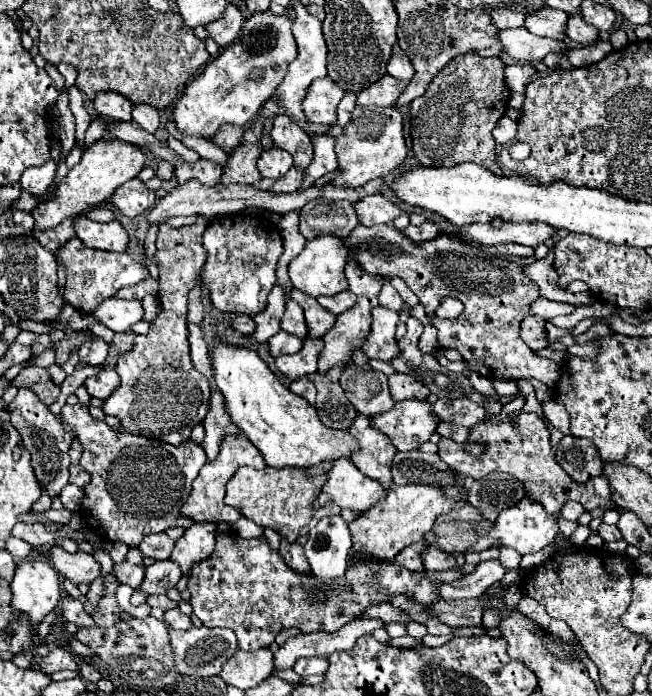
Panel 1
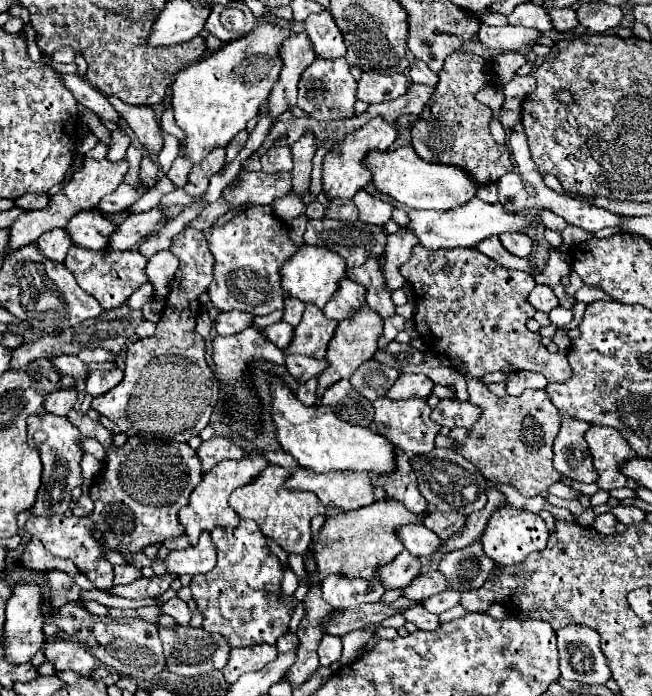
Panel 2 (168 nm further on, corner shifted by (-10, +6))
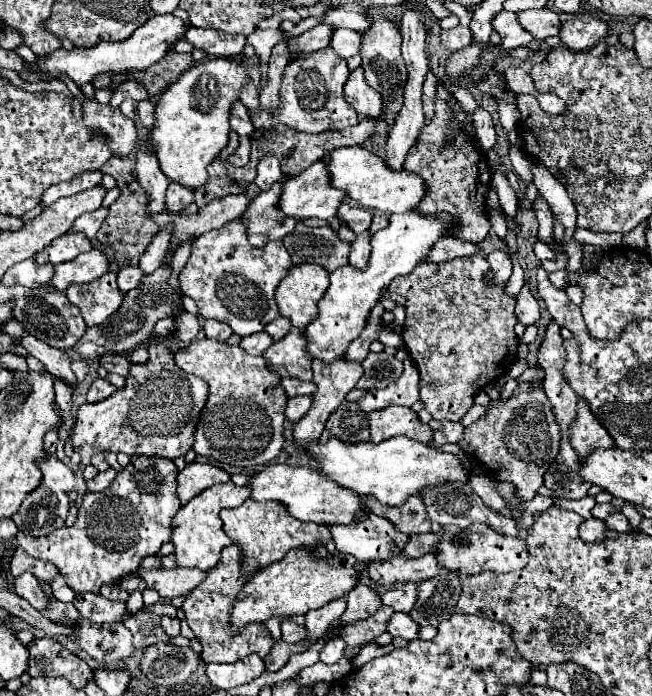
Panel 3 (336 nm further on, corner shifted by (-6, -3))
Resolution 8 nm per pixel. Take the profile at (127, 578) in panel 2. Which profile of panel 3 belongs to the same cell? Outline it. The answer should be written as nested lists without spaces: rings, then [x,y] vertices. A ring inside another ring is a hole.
[[[102,585],[100,593],[102,593],[104,597],[108,597],[108,599],[118,599],[118,601],[126,601],[126,599],[128,599],[128,595],[130,595],[128,591],[120,589],[118,585]]]

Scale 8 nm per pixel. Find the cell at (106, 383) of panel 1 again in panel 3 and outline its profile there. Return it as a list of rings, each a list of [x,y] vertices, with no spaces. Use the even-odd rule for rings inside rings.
[[[96,379],[96,381],[90,385],[86,399],[88,399],[88,403],[98,403],[98,401],[110,397],[114,391],[116,391],[116,387],[114,387],[112,383],[108,383],[106,379]]]

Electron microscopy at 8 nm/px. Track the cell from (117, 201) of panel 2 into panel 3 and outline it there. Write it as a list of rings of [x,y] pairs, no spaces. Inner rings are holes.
[[[100,207],[96,211],[92,211],[92,213],[84,213],[84,215],[80,215],[80,219],[74,221],[70,233],[78,231],[78,233],[84,233],[86,237],[92,239],[96,235],[96,231],[100,229],[104,217],[108,217],[108,207]]]

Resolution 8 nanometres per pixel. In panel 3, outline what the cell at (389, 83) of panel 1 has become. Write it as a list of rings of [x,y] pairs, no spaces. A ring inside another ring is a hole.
[[[358,67],[356,71],[350,73],[350,77],[344,85],[344,97],[356,109],[358,115],[376,119],[382,113],[382,97],[380,97],[380,93],[376,93],[376,89],[372,89],[366,83],[362,67]]]

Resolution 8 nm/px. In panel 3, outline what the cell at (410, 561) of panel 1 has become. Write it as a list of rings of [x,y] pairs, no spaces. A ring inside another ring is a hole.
[[[358,583],[348,595],[346,595],[346,611],[342,615],[342,625],[348,625],[352,621],[358,621],[358,619],[366,619],[370,617],[374,611],[378,611],[382,607],[382,601],[380,601],[380,593],[364,583]]]

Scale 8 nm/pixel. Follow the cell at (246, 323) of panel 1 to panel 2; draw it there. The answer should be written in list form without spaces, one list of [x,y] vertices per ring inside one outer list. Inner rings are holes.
[[[236,310],[220,312],[216,316],[216,326],[214,328],[220,336],[232,336],[232,334],[238,334],[238,332],[250,328],[252,320],[254,320],[254,316],[248,316],[246,312],[236,312]]]

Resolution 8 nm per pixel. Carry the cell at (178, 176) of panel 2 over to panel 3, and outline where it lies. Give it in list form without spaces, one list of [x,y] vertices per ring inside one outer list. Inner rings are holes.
[[[170,181],[166,191],[166,207],[170,211],[180,211],[190,203],[194,203],[194,189],[184,189],[184,185],[176,185],[176,181]]]

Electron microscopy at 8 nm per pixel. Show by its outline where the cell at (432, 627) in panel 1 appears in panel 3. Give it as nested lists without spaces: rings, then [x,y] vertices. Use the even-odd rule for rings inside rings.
[[[394,613],[392,619],[388,621],[388,629],[386,629],[392,637],[404,637],[406,641],[416,639],[420,627],[416,627],[416,621],[412,621],[412,617],[408,617],[408,613]]]

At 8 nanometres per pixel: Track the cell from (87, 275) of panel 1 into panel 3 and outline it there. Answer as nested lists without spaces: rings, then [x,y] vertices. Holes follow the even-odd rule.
[[[108,271],[100,279],[68,287],[68,299],[82,311],[88,327],[100,325],[122,305],[124,293],[120,293],[116,285],[116,273],[118,271]]]

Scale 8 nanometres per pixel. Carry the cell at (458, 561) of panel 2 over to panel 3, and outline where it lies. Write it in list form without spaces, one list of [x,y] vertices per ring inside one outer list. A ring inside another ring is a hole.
[[[442,573],[418,585],[418,601],[412,607],[412,619],[424,627],[438,627],[440,621],[454,613],[454,605],[460,597],[462,579],[458,573]]]

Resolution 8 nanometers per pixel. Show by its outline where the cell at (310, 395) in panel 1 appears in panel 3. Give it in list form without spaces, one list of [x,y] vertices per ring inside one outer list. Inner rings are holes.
[[[312,395],[290,397],[284,413],[286,413],[286,417],[288,417],[290,421],[300,421],[300,419],[306,415],[306,411],[310,409],[310,405],[312,405]]]

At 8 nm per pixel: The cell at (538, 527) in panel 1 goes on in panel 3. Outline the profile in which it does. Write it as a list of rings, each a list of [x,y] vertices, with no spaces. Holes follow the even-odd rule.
[[[474,523],[470,525],[470,529],[454,525],[434,527],[434,529],[442,535],[434,549],[438,553],[438,561],[448,571],[456,571],[460,575],[478,575],[482,571],[508,573],[508,571],[520,571],[528,563],[528,543],[524,539],[504,537],[486,523]]]

